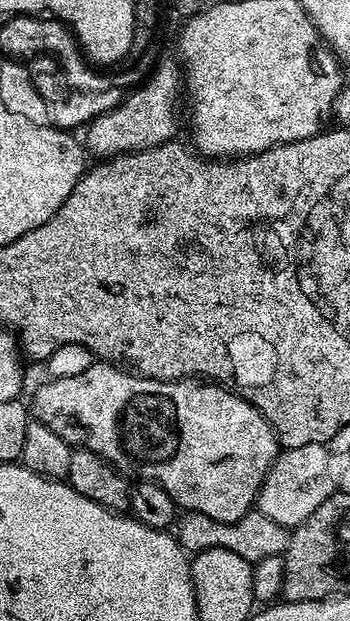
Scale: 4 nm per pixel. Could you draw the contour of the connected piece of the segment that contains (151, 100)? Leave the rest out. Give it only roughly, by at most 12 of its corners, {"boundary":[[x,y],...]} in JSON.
{"boundary":[[157,62],[137,91],[87,124],[107,161],[177,138],[182,67]]}

